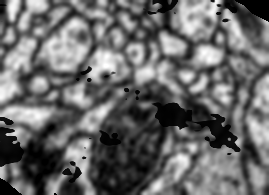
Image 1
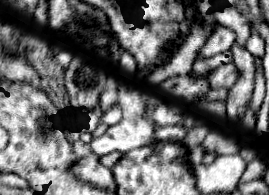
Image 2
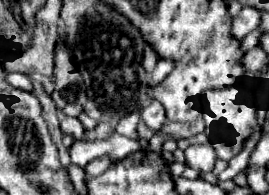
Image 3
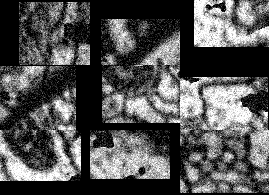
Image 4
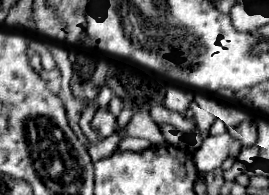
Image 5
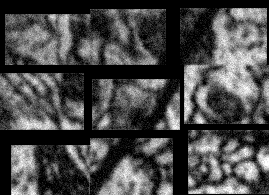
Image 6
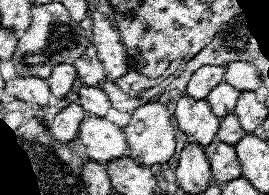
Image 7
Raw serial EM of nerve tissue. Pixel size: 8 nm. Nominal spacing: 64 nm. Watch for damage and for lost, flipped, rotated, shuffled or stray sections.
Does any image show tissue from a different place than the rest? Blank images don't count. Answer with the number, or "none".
7

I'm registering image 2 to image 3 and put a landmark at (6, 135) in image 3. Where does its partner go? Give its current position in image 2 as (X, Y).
(31, 128)

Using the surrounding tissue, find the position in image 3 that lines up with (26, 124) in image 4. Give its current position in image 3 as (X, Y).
(38, 134)

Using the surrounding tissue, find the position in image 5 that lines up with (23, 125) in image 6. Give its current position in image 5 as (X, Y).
(32, 110)

